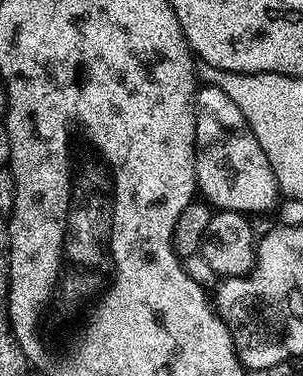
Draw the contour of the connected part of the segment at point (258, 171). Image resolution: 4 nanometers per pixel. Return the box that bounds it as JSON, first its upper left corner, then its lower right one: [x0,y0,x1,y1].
[195,86,279,212]

